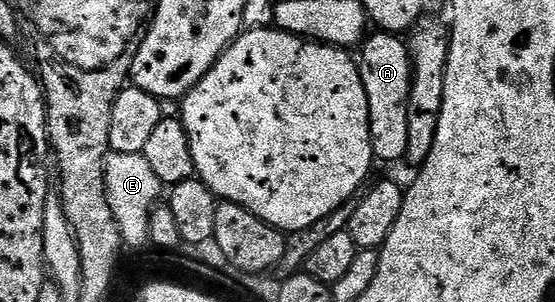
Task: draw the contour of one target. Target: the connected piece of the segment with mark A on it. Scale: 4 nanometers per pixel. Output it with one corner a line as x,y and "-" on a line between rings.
379,30
373,31
363,41
359,52
360,77
362,86
366,90
366,102
370,114
370,142
373,157
377,161
403,161
408,137
406,110
408,95
412,89
412,54
408,51
407,43
397,33

